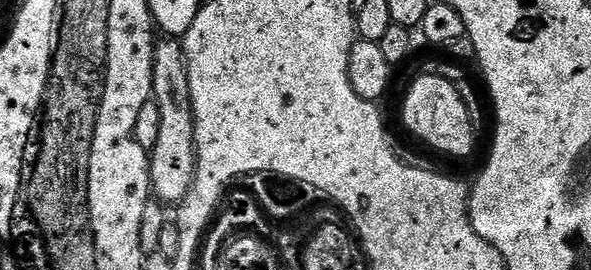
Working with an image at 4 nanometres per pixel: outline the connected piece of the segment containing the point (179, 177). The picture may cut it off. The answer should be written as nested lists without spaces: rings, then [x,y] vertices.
[[[166,37],[154,48],[154,93],[152,102],[160,109],[160,137],[149,152],[150,186],[153,194],[163,204],[181,204],[190,191],[192,172],[196,166],[194,158],[194,110],[190,107],[188,69],[177,38]]]

